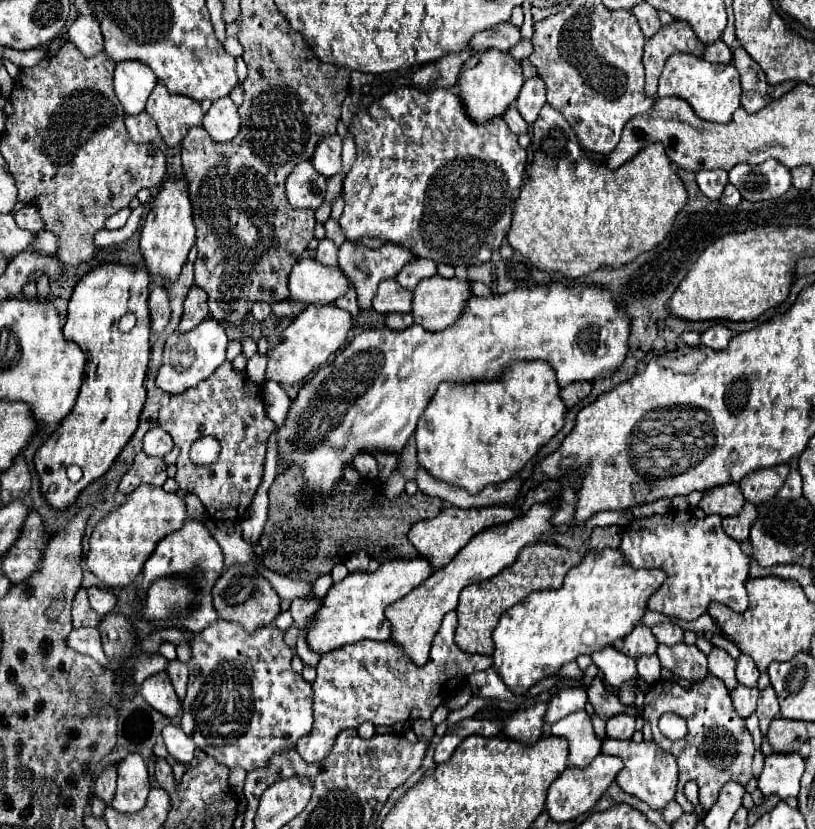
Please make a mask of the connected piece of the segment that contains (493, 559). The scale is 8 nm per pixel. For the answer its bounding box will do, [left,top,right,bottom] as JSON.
[388,503,556,665]

